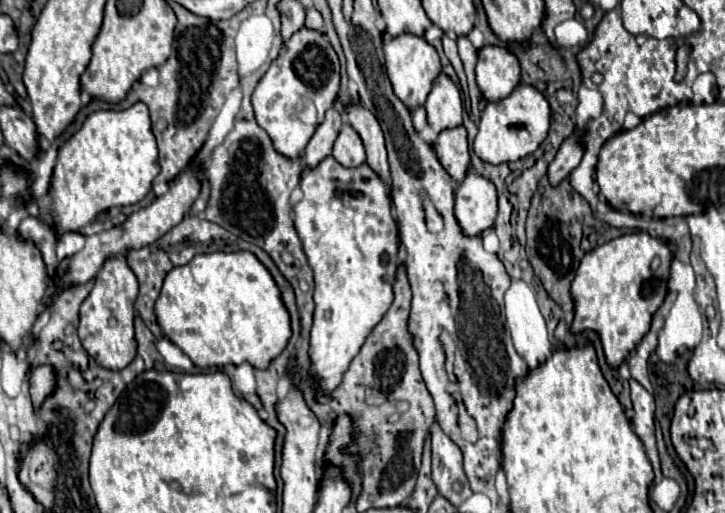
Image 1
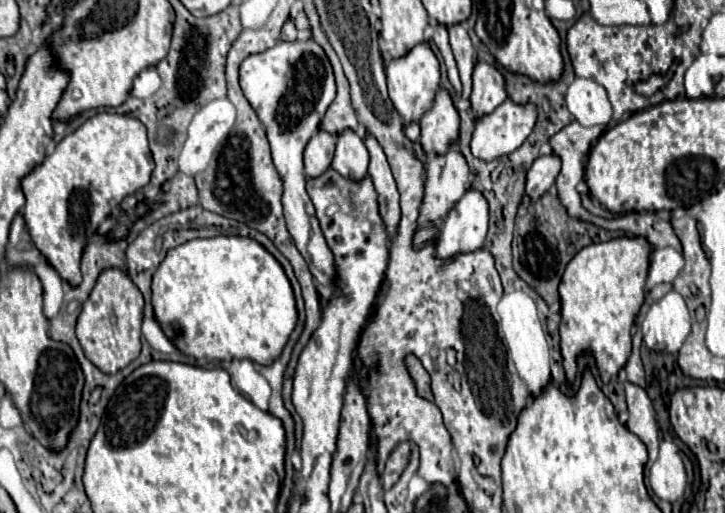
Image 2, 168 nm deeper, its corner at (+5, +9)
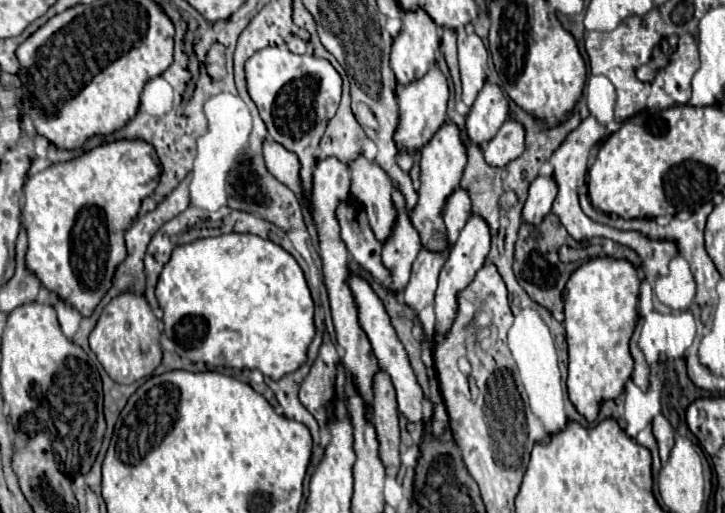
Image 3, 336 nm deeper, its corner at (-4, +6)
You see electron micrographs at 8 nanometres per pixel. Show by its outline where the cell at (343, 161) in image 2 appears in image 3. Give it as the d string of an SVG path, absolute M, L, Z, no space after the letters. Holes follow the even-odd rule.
M358 155L350 163L350 175L352 175L350 193L364 205L374 233L378 235L380 241L384 241L386 235L390 235L396 219L394 207L390 203L392 191L390 177L378 163L366 159L364 155Z

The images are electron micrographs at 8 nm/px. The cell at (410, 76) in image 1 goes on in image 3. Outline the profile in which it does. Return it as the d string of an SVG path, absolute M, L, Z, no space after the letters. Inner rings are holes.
M432 65L424 77L404 85L404 89L398 91L400 125L394 137L398 147L408 149L410 153L422 149L422 145L426 145L432 139L434 131L438 131L442 123L446 123L446 103L448 103L448 81L438 65Z

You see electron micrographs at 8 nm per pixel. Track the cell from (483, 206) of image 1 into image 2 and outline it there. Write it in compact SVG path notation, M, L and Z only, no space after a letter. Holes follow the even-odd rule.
M467 190L449 212L437 238L437 258L451 260L457 254L483 248L489 224L489 206L481 192Z

